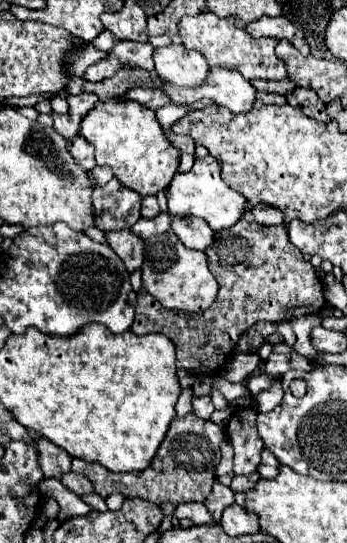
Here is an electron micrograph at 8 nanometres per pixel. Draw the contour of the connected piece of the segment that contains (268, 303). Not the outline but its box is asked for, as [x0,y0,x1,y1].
[131,219,323,375]

